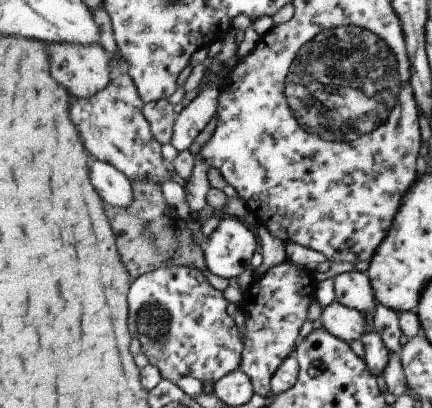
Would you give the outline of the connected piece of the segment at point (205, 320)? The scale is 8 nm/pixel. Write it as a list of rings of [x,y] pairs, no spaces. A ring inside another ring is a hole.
[[[165,266],[139,276],[139,279],[135,281],[135,285],[131,285],[131,333],[135,333],[135,337],[141,339],[143,353],[149,357],[150,363],[153,363],[154,366],[157,366],[160,369],[163,378],[168,379],[174,384],[177,384],[178,381],[185,376],[196,377],[202,382],[217,383],[231,372],[241,369],[244,356],[245,341],[241,338],[241,333],[239,333],[239,327],[237,327],[235,319],[227,313],[227,305],[229,305],[229,301],[225,299],[223,291],[215,289],[215,287],[209,283],[209,279],[203,275],[203,271],[200,271],[197,266]]]

